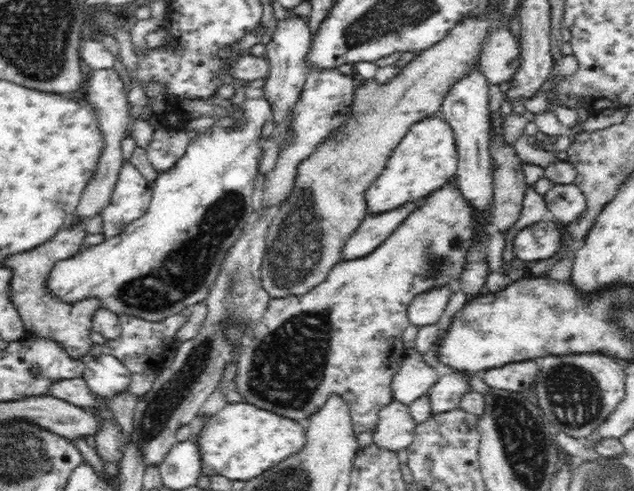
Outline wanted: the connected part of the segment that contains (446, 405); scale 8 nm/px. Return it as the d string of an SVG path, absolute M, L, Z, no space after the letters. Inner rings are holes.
M454 369L443 370L439 380L428 390L432 412L449 412L460 408L461 397L471 391L469 374Z

